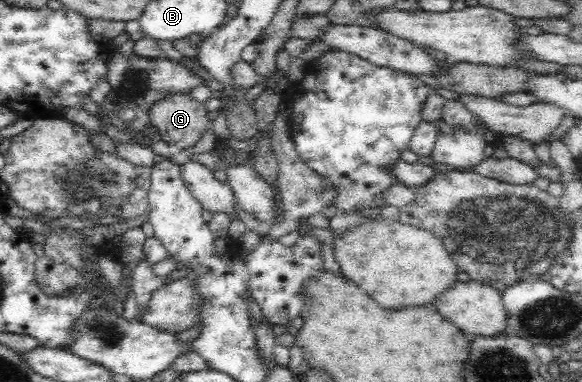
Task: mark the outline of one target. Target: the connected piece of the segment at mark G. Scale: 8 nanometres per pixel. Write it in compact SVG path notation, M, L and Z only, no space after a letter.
M186 93L167 95L155 101L149 109L150 128L161 136L169 146L179 145L185 149L193 146L210 126L210 117L203 103L198 103Z

